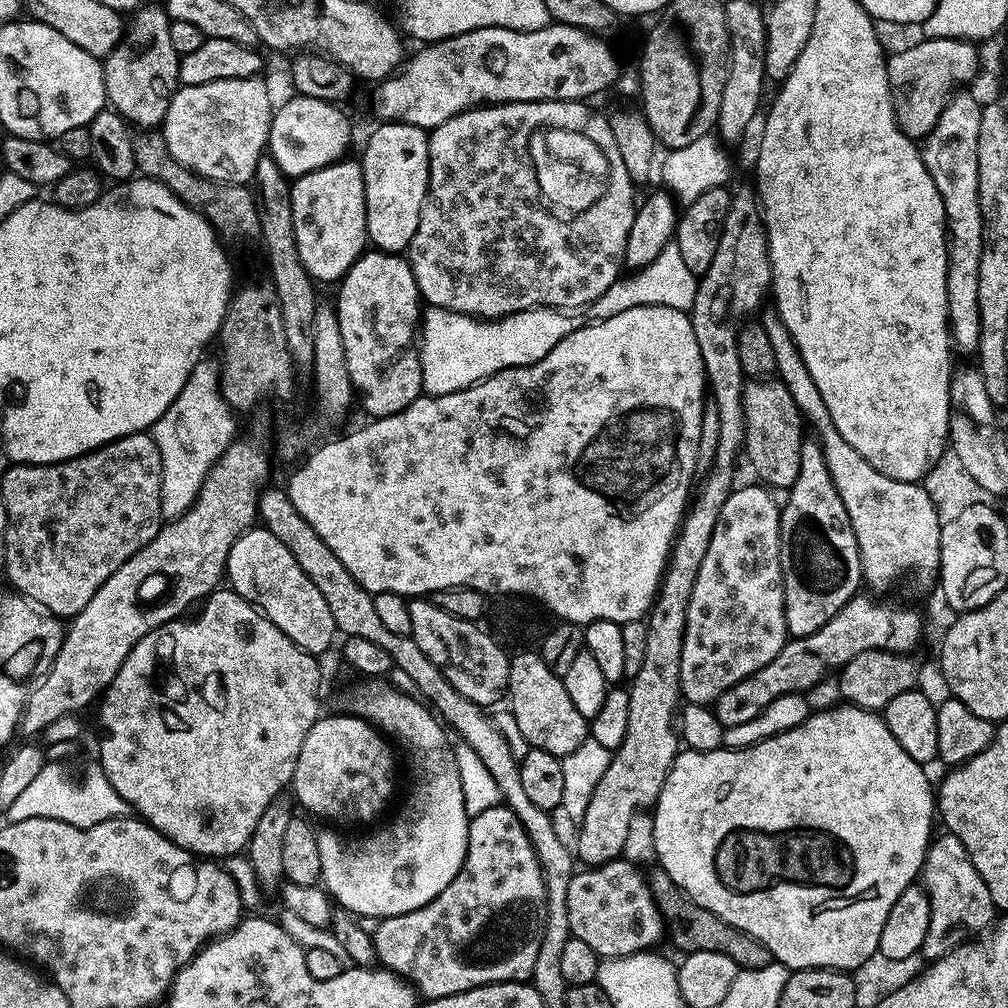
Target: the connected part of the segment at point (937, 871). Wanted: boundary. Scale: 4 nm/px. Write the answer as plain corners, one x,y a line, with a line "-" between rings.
945,831
943,835
929,843
922,869
922,887
930,904
930,924
925,930
922,949
925,961
928,962
938,960
953,948
979,937
983,928
988,930
993,927
998,916
996,904
990,898
990,890
986,890
982,874
974,870
974,862
970,862
966,846
958,842
953,832

